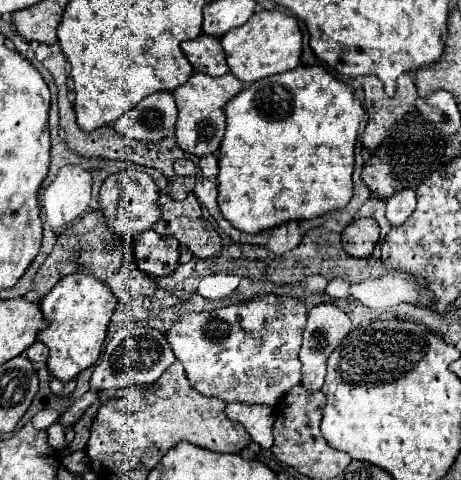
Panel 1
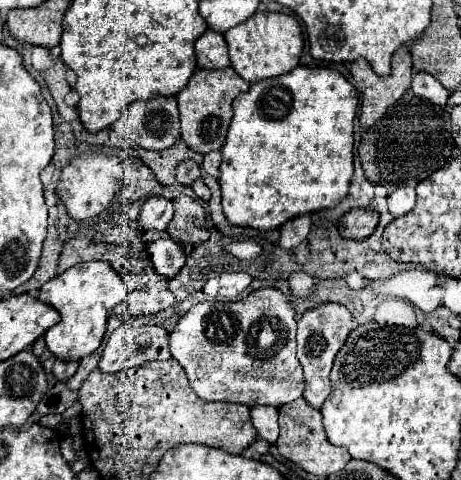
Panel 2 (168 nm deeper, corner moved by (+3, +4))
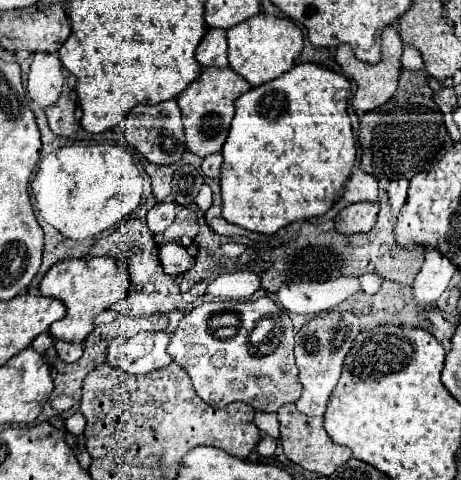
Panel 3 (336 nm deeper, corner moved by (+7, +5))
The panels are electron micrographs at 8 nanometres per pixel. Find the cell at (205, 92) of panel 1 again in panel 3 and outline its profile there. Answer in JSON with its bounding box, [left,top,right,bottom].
[177,68,251,158]

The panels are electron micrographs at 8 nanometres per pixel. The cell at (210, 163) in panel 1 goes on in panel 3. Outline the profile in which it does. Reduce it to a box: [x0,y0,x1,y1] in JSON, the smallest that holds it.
[203,154,223,180]

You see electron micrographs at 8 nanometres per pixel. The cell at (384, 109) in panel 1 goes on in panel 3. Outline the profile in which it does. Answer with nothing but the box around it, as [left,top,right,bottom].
[335,26,403,112]

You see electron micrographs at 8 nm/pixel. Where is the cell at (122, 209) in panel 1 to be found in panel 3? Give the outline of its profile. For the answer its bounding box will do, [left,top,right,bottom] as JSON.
[147,202,179,234]

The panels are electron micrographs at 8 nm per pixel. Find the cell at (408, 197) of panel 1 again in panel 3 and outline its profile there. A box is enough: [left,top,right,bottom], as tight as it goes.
[387,178,409,212]

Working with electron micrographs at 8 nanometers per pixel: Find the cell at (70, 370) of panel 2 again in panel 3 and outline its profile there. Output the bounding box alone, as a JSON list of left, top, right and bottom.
[55,340,83,362]

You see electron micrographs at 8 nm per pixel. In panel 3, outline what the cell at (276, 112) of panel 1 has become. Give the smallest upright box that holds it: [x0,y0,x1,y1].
[221,62,357,234]

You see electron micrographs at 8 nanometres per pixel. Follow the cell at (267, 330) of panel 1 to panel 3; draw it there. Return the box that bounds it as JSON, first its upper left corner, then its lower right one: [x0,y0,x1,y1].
[169,296,303,412]

